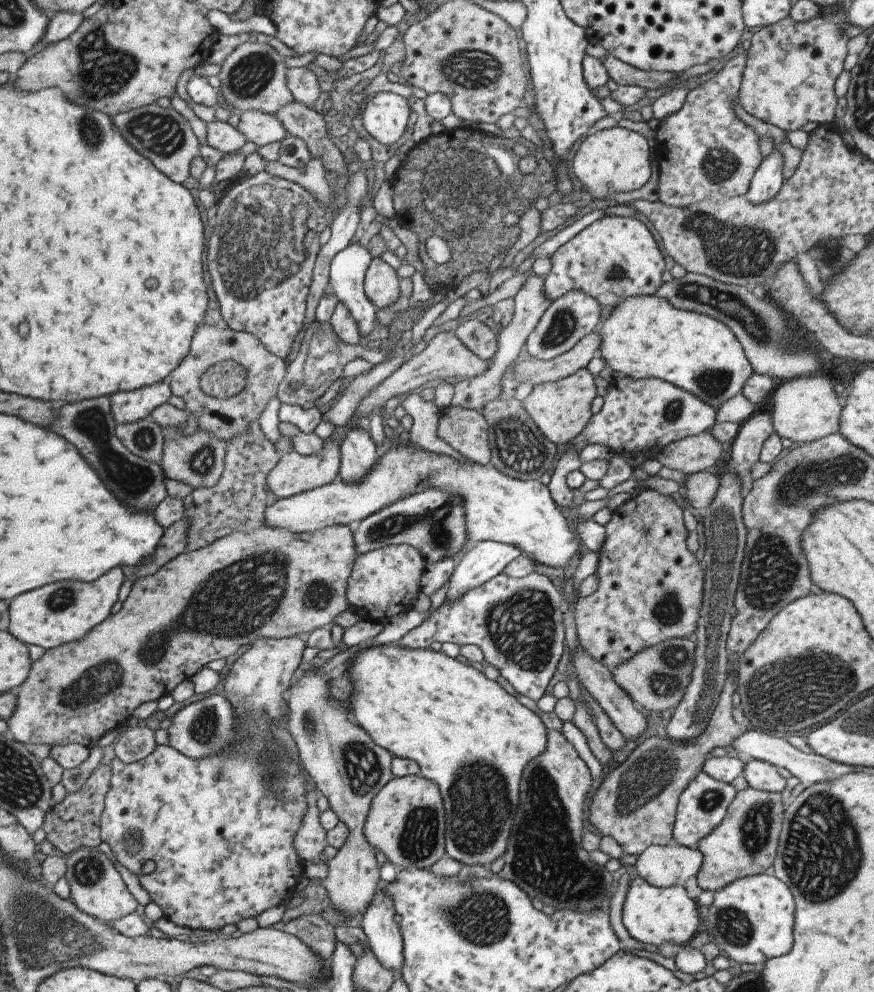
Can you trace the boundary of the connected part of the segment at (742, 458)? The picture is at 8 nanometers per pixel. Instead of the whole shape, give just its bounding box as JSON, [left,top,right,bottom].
[726,411,773,494]

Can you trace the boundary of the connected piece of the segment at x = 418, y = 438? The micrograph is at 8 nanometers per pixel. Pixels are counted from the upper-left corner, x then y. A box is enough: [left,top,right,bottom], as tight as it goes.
[400,393,470,462]

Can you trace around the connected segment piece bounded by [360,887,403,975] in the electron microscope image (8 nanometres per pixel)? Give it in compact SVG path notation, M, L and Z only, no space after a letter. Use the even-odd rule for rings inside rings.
M382 887L376 894L360 915L360 928L377 962L381 962L383 968L393 970L397 975L403 966L402 936L393 921L393 900L383 892Z

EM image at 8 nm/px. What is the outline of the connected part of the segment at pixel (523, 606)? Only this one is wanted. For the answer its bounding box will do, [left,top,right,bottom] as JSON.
[396,571,565,702]

